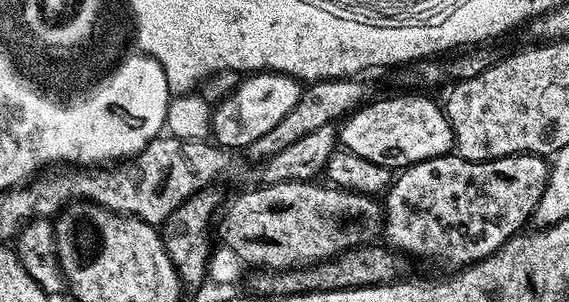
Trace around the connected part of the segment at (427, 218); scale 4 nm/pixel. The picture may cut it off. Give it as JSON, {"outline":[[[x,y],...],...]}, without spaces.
{"outline":[[[523,152],[517,156],[503,156],[497,160],[463,160],[458,154],[449,154],[412,164],[409,168],[403,169],[397,175],[400,177],[397,180],[395,177],[386,189],[386,195],[382,200],[383,239],[388,239],[389,241],[385,241],[397,252],[407,254],[409,257],[412,255],[421,256],[424,260],[437,260],[440,264],[448,263],[449,269],[452,270],[459,270],[469,264],[475,264],[477,260],[485,260],[487,256],[498,251],[512,236],[517,235],[527,225],[524,224],[527,220],[531,221],[533,219],[538,202],[542,198],[542,190],[546,190],[549,167],[549,161],[545,157],[532,156],[528,152]]]}

